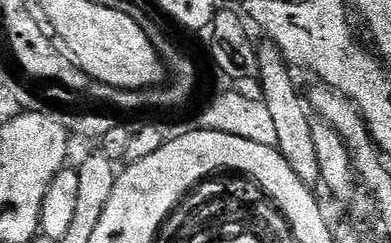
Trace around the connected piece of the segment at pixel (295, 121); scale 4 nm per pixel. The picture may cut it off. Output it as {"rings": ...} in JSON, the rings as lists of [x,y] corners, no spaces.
{"rings":[[[267,43],[264,46],[259,49],[257,81],[263,87],[261,100],[264,105],[267,105],[277,130],[277,148],[285,159],[285,163],[289,163],[289,167],[293,167],[297,179],[301,179],[306,185],[318,186],[321,181],[321,167],[317,165],[317,150],[313,144],[313,127],[311,126],[313,117],[309,112],[308,102],[304,98],[303,101],[299,98],[299,89],[295,86],[294,79],[291,78],[292,66],[279,52],[278,47],[273,43]]]}

